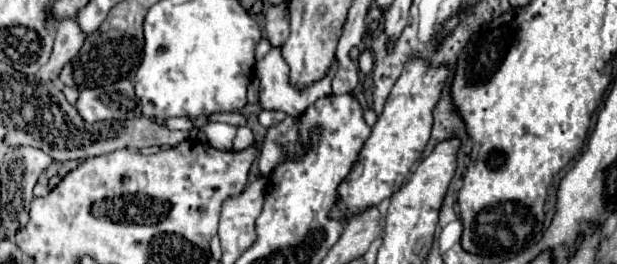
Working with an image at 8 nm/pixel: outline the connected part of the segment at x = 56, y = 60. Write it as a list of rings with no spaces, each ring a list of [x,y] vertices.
[[[71,17],[61,19],[59,27],[57,27],[57,37],[55,37],[55,47],[53,47],[51,59],[39,71],[41,79],[55,81],[59,71],[63,69],[63,65],[69,63],[79,53],[85,39],[87,39],[87,33],[81,31],[77,19],[71,19]]]

